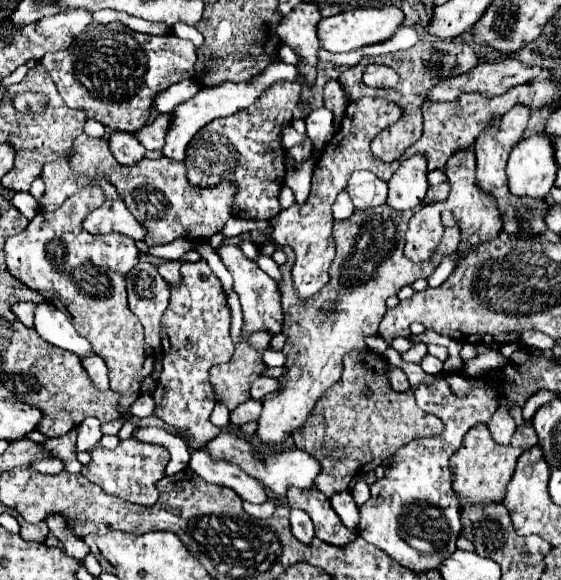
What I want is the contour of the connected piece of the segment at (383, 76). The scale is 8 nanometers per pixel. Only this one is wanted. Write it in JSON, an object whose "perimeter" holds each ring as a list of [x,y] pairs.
{"perimeter":[[[369,64],[363,70],[363,82],[371,88],[395,88],[399,82],[399,74],[383,64]]]}

